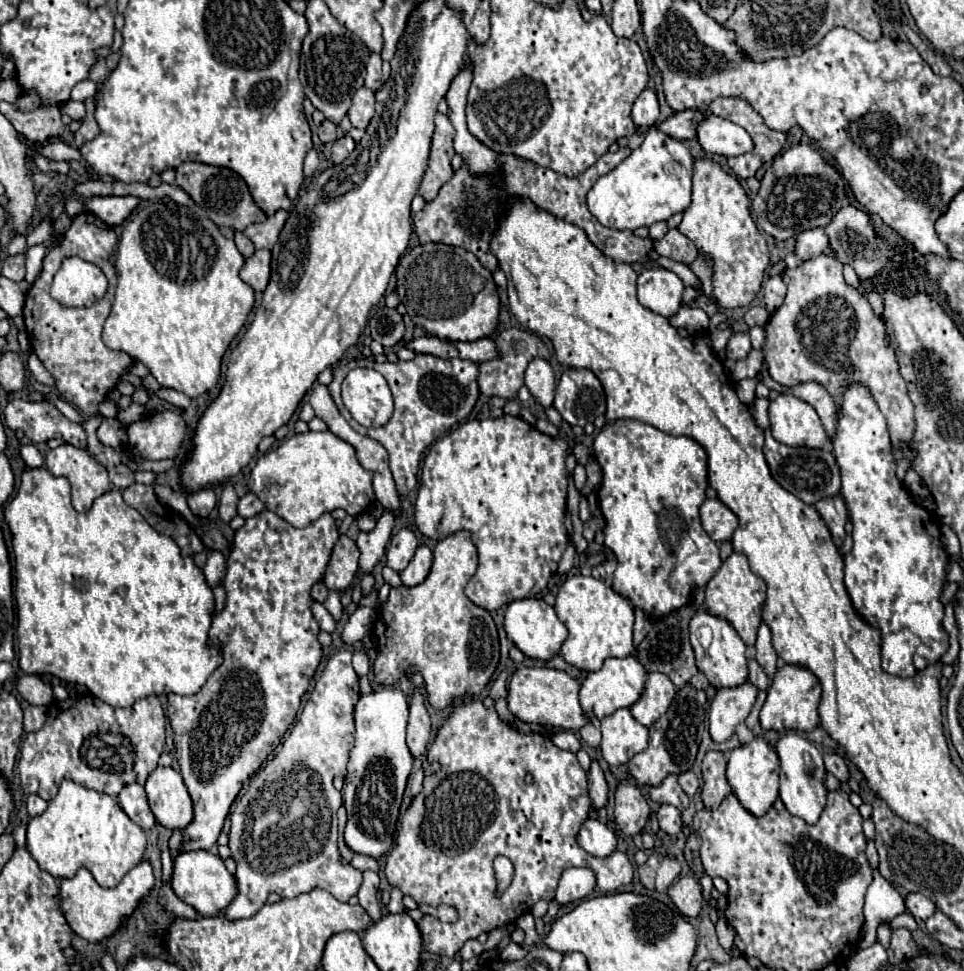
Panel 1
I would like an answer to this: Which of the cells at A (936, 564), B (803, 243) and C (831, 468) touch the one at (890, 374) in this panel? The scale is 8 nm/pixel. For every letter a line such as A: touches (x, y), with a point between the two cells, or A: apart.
A: touches (874, 401)
B: touches (816, 256)
C: apart

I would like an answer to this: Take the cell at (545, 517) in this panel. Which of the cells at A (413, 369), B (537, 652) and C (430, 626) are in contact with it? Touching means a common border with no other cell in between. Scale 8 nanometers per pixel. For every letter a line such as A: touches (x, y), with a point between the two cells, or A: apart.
A: touches (446, 433)
B: touches (522, 598)
C: touches (475, 571)

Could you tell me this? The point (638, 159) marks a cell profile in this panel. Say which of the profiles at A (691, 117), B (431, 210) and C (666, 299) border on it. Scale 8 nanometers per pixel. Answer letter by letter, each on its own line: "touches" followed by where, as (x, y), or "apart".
A: touches (668, 134)
B: touches (589, 209)
C: apart

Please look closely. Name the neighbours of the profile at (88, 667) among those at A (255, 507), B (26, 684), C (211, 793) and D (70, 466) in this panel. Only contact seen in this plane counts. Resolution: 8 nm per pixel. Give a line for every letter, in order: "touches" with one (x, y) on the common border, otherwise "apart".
A: apart
B: touches (35, 674)
C: touches (214, 670)
D: touches (70, 491)

